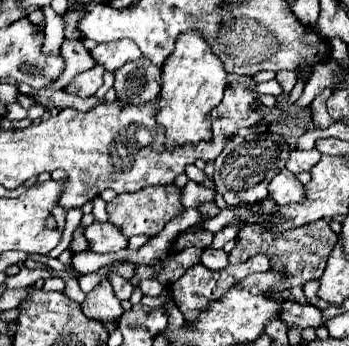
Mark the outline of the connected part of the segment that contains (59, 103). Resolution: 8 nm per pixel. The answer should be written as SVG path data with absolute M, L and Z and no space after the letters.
M61 90L54 93L52 102L54 107L58 110L62 110L64 108L74 108L76 110L80 110L81 112L88 112L88 110L100 103L95 96L81 98Z

